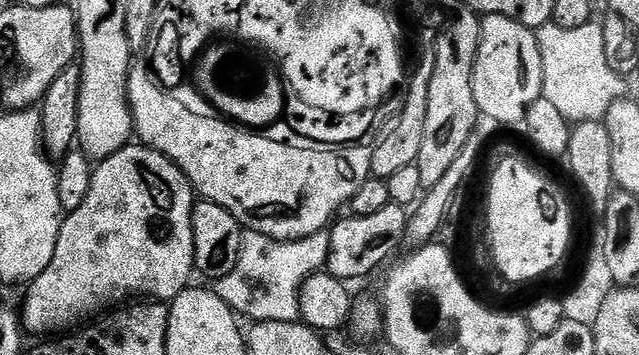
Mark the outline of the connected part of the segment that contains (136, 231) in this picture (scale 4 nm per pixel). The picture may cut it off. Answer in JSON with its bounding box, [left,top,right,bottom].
[19,142,195,338]

